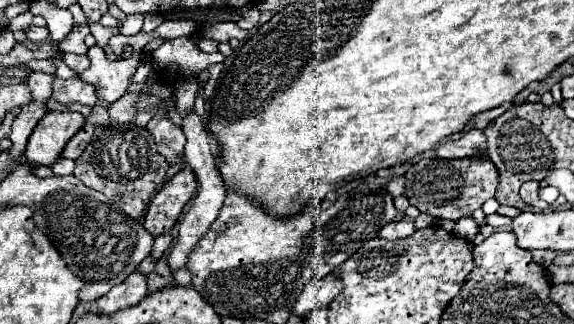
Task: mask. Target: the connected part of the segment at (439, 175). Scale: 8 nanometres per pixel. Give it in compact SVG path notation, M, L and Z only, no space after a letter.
M470 156L458 160L426 158L408 168L404 196L420 212L430 214L432 218L448 218L456 222L462 216L472 216L474 210L482 208L482 204L494 196L496 188L498 170L486 156Z

